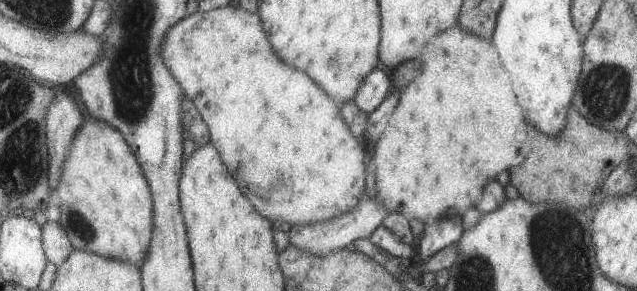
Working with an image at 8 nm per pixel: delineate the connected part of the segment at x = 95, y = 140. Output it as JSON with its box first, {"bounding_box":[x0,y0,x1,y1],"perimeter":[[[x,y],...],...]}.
{"bounding_box":[51,118,154,269],"perimeter":[[[97,118],[84,121],[71,143],[64,173],[51,200],[62,212],[58,222],[66,231],[72,248],[129,262],[141,269],[151,239],[154,213],[151,190],[134,153],[118,129]]]}

